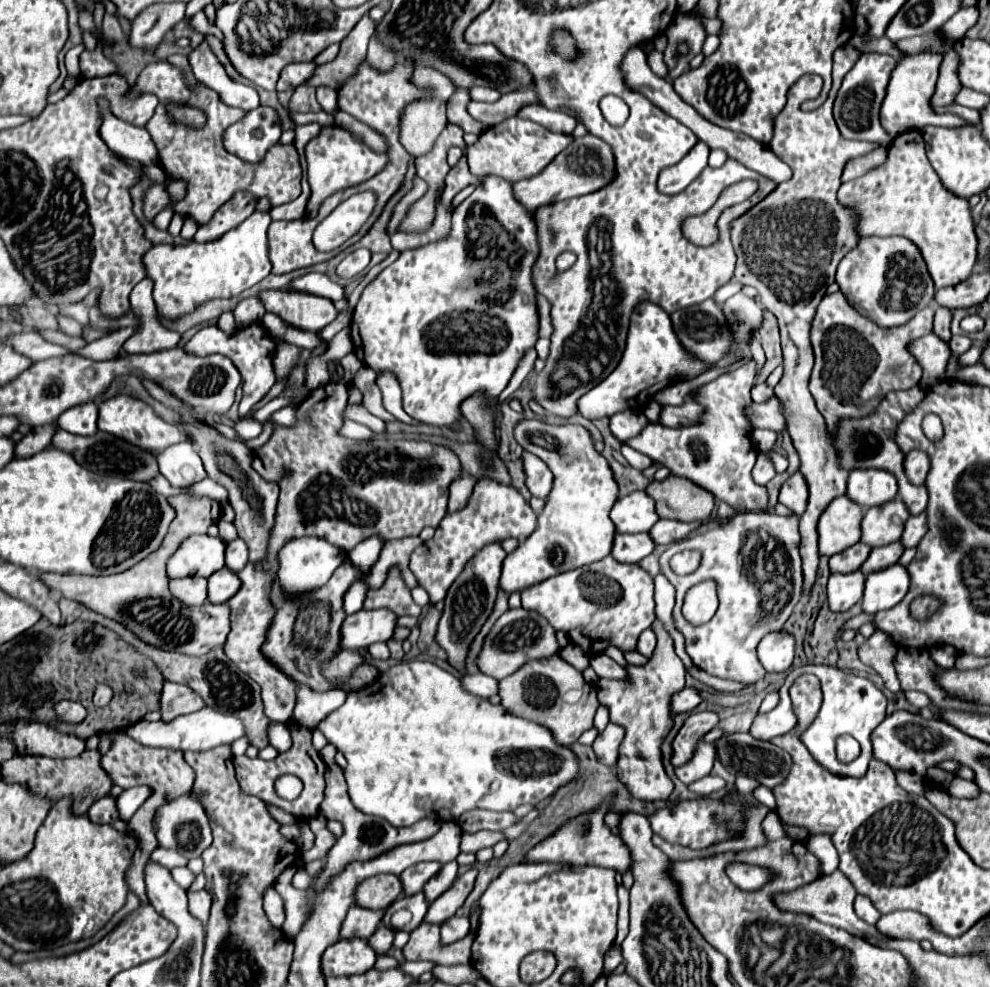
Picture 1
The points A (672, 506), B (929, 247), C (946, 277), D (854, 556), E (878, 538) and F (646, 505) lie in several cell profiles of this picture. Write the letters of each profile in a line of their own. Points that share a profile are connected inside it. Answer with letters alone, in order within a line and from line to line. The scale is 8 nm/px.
A
B C
D
E
F

